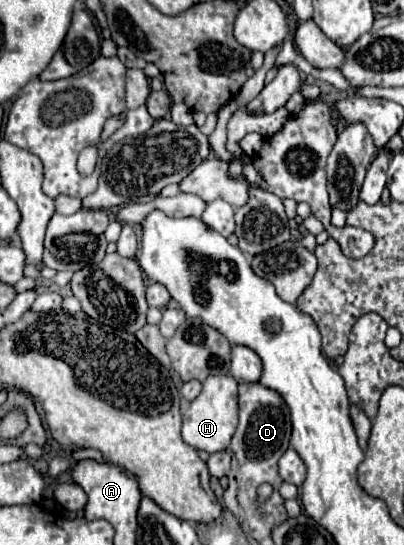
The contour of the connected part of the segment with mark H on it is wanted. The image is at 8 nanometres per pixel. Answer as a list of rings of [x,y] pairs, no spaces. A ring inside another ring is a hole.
[[[209,375],[203,381],[201,395],[191,401],[183,417],[183,441],[193,449],[205,449],[207,453],[227,449],[233,431],[237,427],[237,381],[231,375]]]

